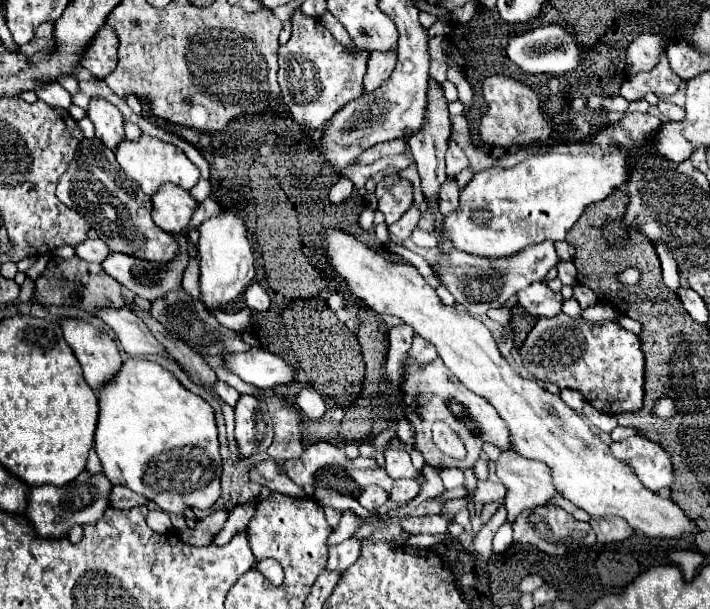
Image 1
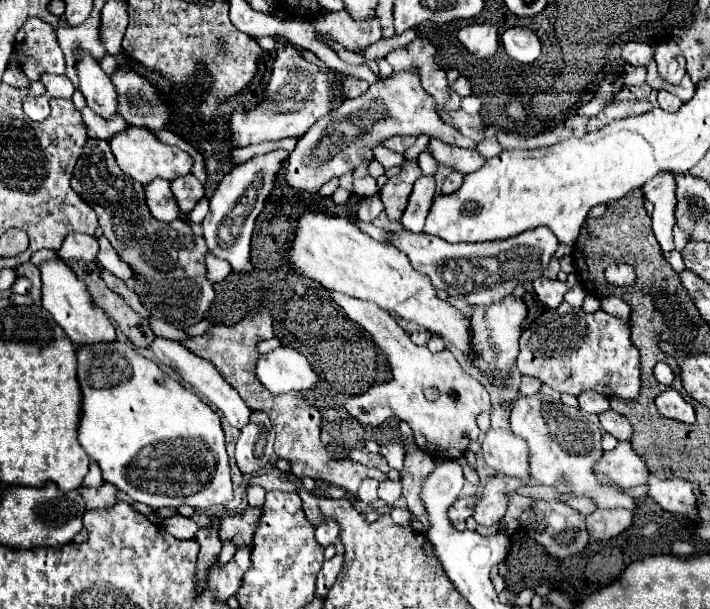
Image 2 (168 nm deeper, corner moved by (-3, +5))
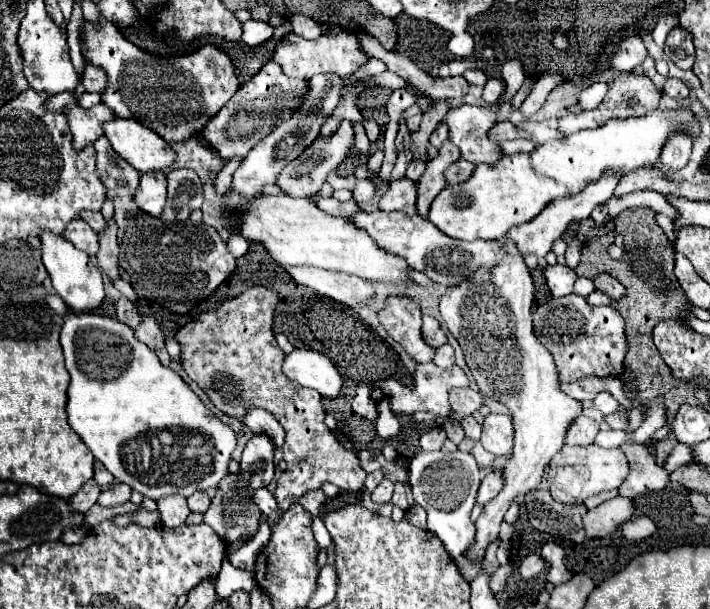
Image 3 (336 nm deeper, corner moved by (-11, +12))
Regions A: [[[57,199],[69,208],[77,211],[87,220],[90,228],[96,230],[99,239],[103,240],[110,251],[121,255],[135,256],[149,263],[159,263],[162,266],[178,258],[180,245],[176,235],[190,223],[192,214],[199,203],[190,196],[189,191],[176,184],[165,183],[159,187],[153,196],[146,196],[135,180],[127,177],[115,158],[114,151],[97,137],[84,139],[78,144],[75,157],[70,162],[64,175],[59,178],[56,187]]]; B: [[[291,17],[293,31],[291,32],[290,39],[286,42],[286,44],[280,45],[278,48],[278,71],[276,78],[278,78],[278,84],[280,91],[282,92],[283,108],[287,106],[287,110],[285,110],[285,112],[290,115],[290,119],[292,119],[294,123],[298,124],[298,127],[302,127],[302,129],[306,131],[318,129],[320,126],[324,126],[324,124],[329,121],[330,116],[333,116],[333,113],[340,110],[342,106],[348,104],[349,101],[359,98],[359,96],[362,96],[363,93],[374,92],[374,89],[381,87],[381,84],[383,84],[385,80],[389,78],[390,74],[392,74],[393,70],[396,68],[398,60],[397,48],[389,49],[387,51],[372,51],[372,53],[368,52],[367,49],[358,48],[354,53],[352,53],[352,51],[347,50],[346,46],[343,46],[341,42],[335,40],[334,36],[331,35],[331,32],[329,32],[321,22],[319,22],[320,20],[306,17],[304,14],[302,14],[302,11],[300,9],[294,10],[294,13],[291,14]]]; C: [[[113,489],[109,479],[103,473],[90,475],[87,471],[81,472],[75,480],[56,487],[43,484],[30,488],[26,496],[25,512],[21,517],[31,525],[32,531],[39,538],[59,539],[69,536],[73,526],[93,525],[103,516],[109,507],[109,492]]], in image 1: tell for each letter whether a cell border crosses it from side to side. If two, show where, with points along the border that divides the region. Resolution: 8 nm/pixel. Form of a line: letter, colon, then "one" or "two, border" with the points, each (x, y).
A: two, border (151, 197), (150, 215), (152, 221), (165, 231), (175, 235)
B: two, border (370, 53), (362, 81), (365, 92)
C: one

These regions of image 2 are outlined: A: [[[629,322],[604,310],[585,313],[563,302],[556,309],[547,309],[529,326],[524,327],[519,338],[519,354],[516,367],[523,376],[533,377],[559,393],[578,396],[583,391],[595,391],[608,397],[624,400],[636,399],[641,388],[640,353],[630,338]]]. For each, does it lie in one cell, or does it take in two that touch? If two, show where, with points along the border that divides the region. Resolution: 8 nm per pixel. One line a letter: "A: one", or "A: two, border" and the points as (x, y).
A: one

